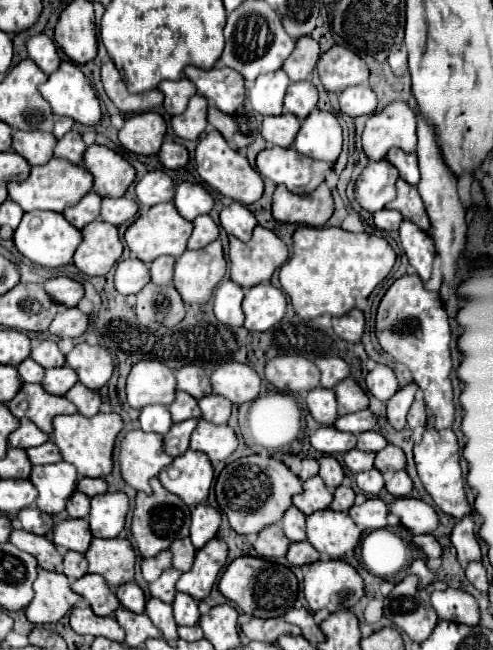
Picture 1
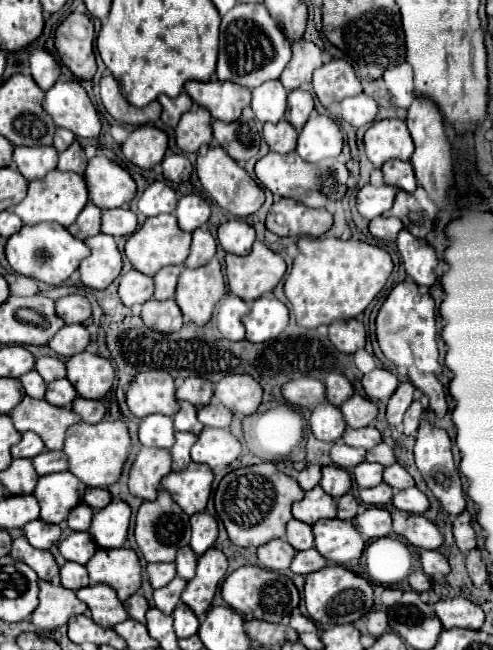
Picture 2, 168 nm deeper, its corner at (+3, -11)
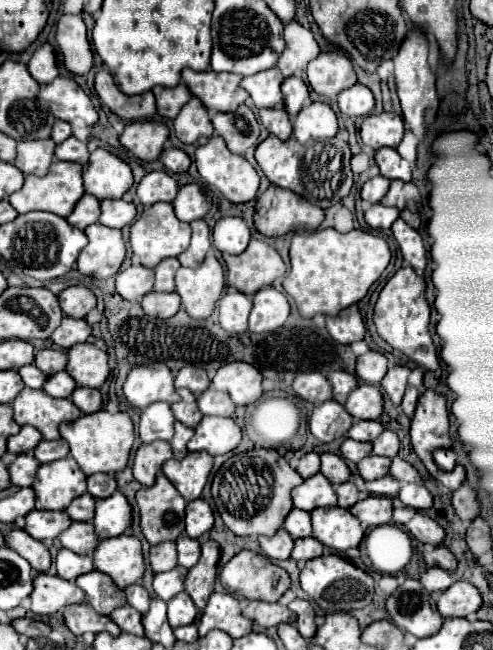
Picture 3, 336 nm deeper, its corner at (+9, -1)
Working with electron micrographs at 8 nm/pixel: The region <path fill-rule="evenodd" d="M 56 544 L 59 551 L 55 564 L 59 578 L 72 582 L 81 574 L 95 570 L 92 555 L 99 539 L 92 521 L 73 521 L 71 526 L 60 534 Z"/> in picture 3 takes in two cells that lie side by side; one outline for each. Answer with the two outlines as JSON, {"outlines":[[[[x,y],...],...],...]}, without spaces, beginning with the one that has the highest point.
{"outlines":[[[[73,521],[71,526],[64,530],[56,544],[59,548],[67,548],[80,555],[92,556],[99,544],[92,521]]],[[[59,548],[55,562],[57,576],[70,582],[75,581],[81,574],[95,570],[92,556],[80,555],[67,548]]]]}

